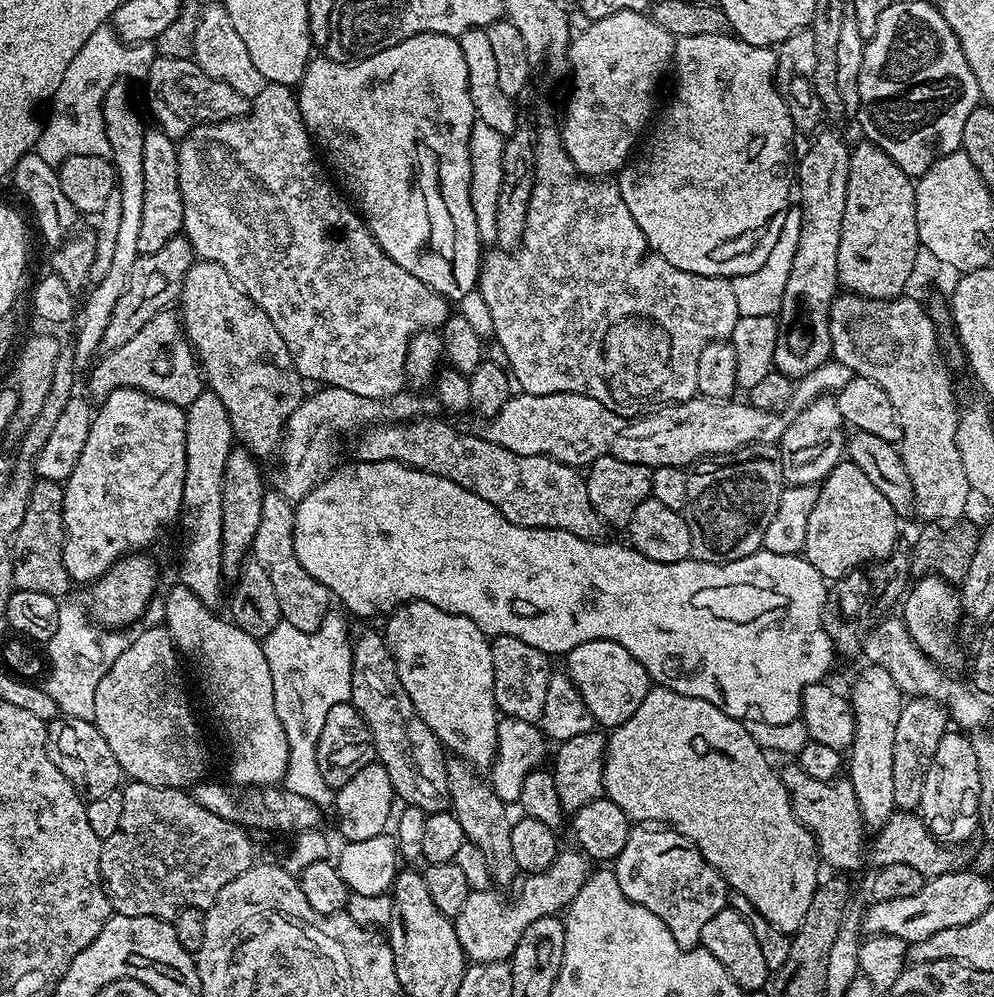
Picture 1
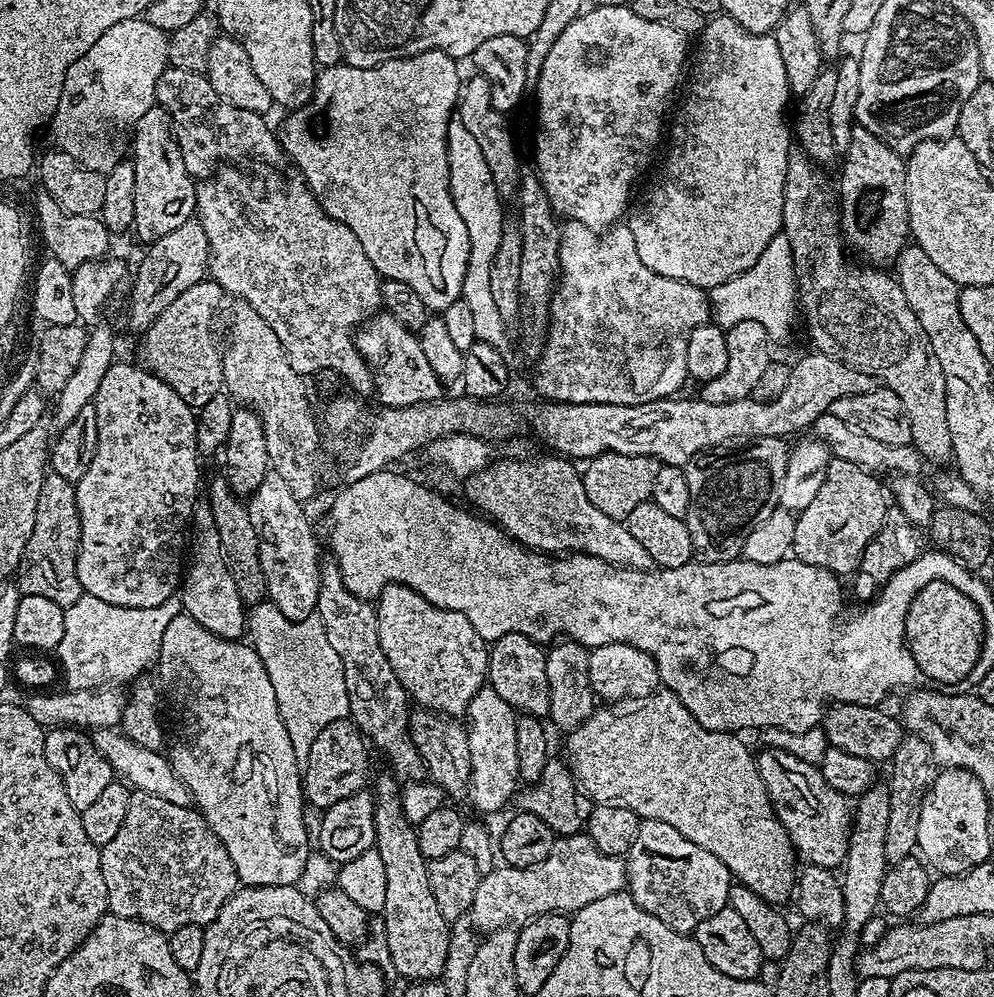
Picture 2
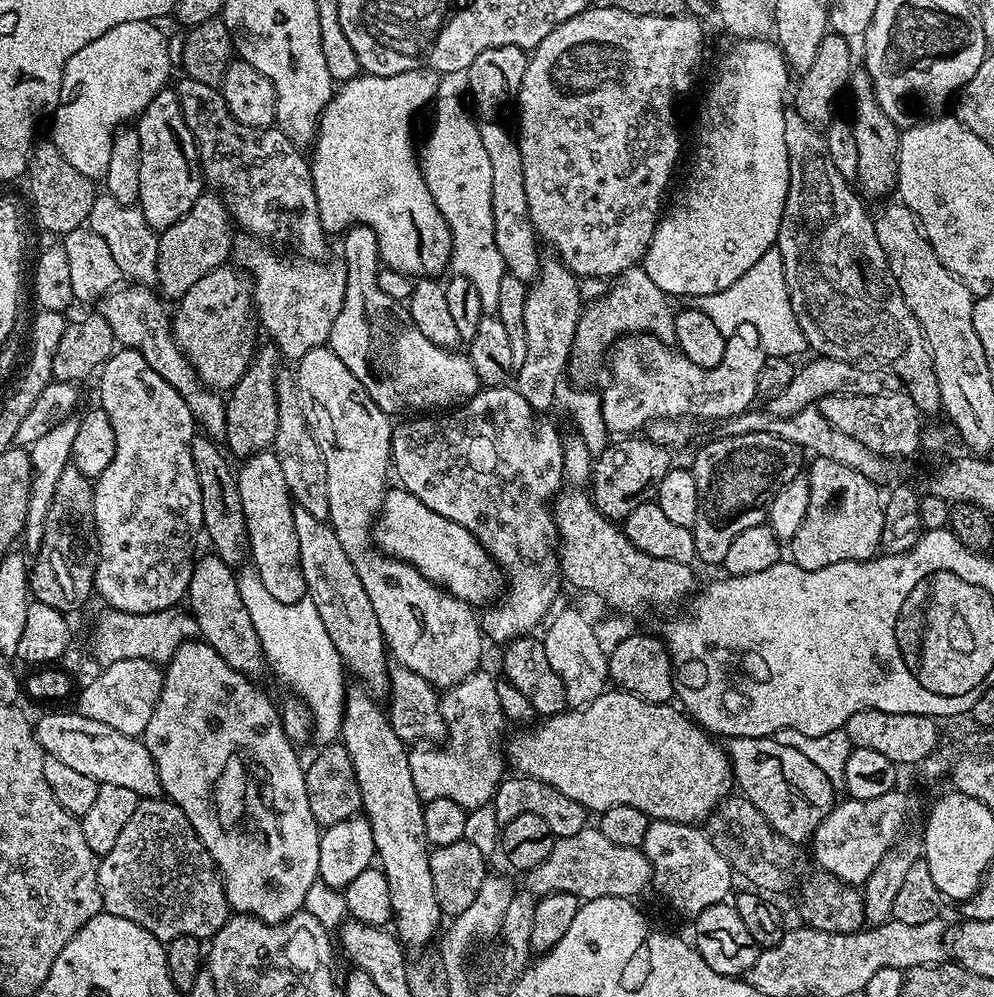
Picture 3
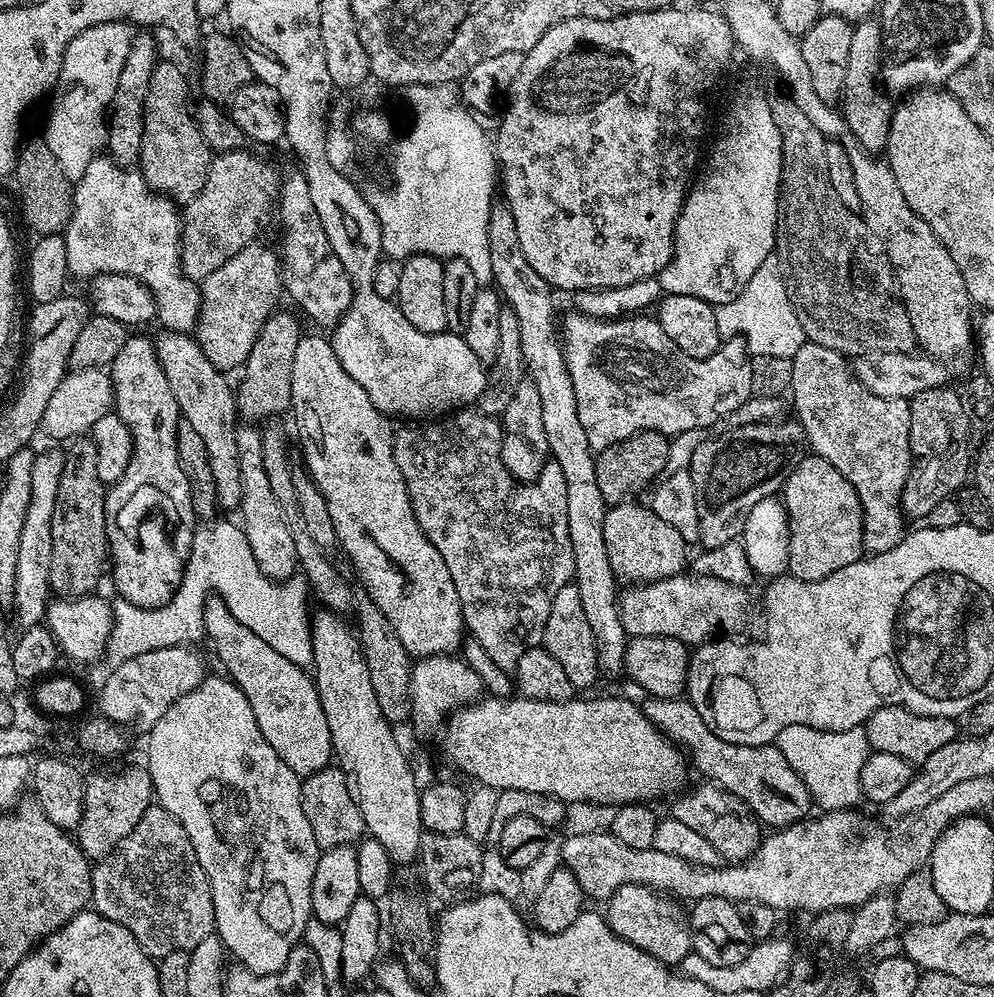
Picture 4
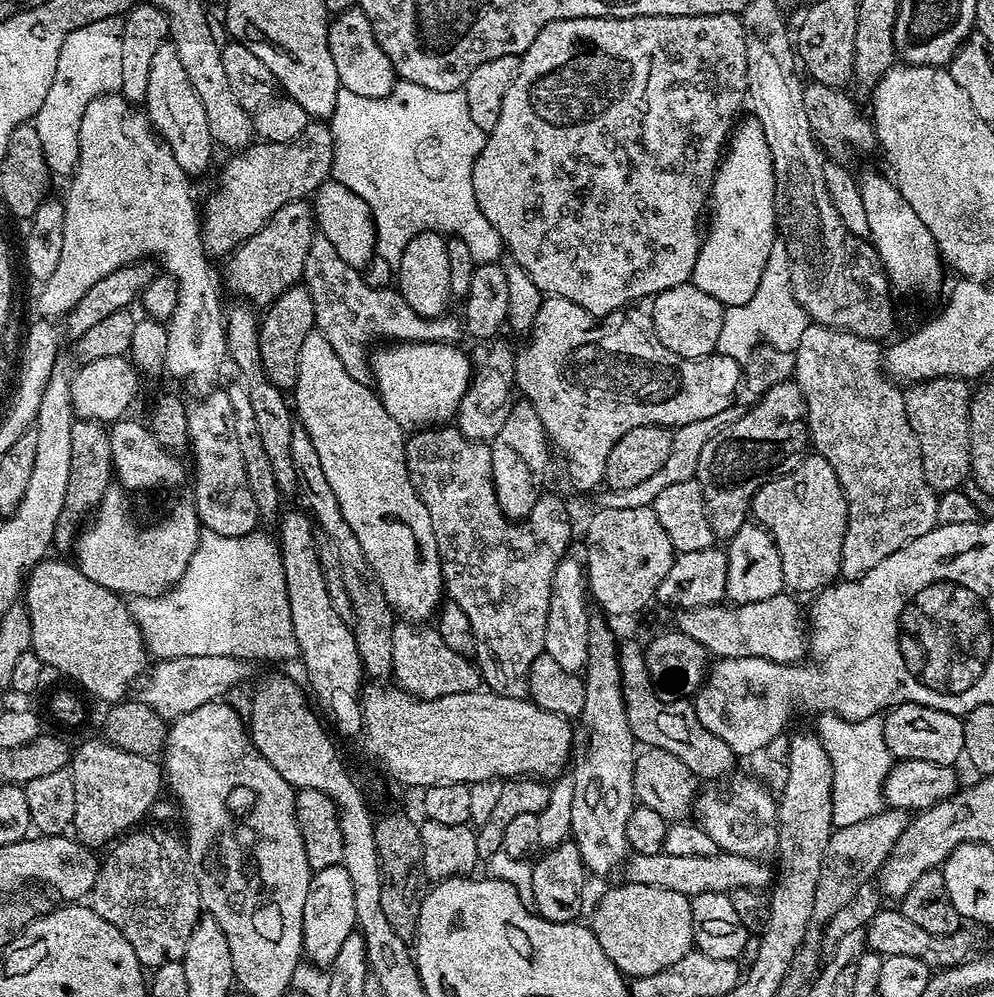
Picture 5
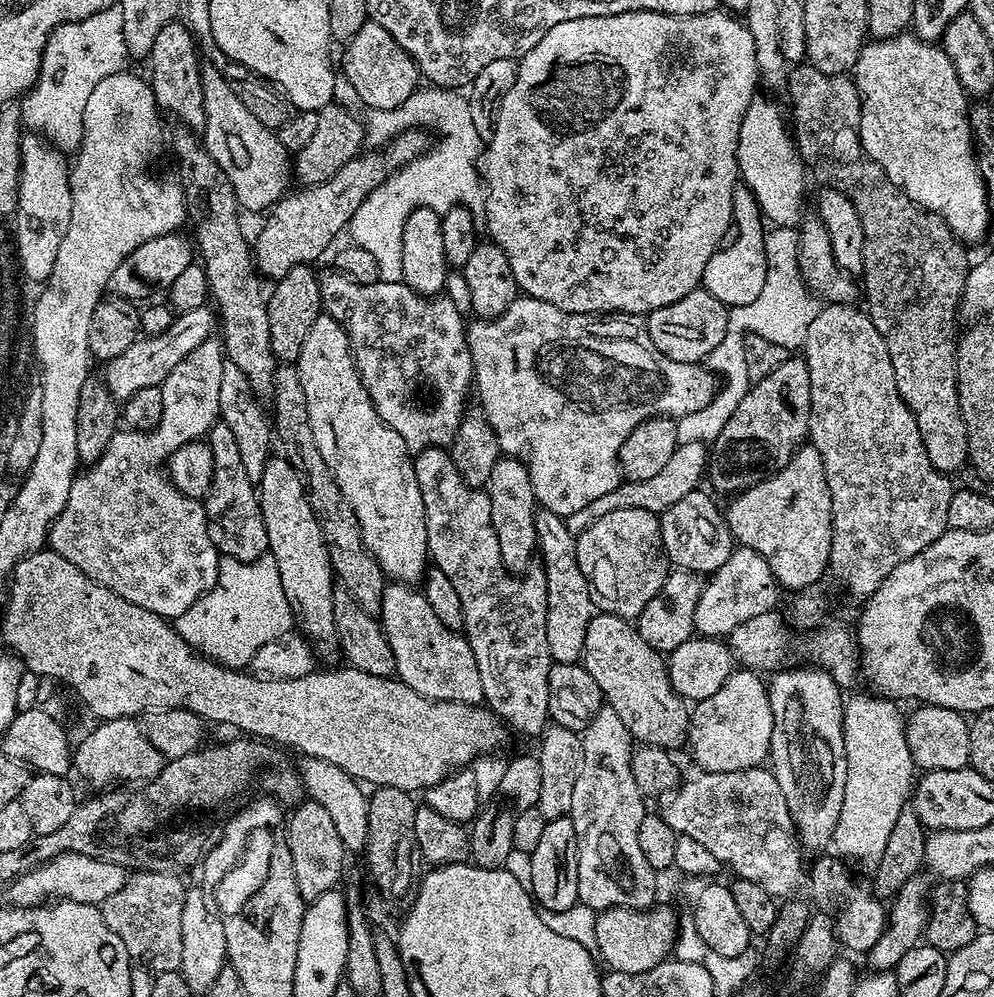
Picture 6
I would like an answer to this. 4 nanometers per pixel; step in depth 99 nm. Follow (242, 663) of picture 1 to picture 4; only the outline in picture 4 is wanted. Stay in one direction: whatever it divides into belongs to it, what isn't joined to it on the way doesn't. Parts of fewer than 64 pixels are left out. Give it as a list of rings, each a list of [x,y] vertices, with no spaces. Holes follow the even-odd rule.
[[[209,675],[196,689],[190,690],[184,696],[180,696],[155,724],[151,725],[148,736],[148,761],[146,767],[152,779],[152,790],[159,807],[165,808],[170,814],[178,818],[178,822],[186,830],[190,842],[194,846],[194,854],[210,882],[210,890],[214,898],[214,918],[216,919],[215,935],[219,936],[225,949],[230,953],[239,967],[250,970],[256,976],[272,976],[276,972],[282,972],[289,967],[293,959],[292,947],[301,943],[304,928],[312,916],[312,879],[316,863],[322,849],[316,844],[314,830],[310,830],[310,822],[306,822],[306,814],[302,814],[302,798],[300,797],[301,777],[297,776],[282,758],[262,738],[262,730],[258,730],[258,722],[254,722],[254,710],[250,710],[250,702],[246,702],[246,694],[237,684],[223,675]]]

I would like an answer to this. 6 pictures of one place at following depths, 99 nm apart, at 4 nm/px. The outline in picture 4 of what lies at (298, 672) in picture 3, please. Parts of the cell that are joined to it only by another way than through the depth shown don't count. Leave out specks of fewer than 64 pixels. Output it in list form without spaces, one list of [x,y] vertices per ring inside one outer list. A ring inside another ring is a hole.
[[[204,522],[197,527],[184,577],[168,604],[157,608],[139,608],[119,594],[114,595],[111,579],[101,578],[97,582],[95,595],[110,601],[112,605],[112,629],[106,649],[109,669],[146,651],[176,645],[192,646],[196,644],[195,640],[203,641],[204,601],[208,599],[210,590],[224,599],[226,606],[230,606],[230,614],[234,614],[242,626],[254,630],[262,642],[270,642],[282,658],[301,666],[312,664],[312,626],[308,612],[310,587],[307,580],[300,574],[283,582],[266,578],[254,560],[254,550],[250,548],[243,527],[239,523],[216,523]]]

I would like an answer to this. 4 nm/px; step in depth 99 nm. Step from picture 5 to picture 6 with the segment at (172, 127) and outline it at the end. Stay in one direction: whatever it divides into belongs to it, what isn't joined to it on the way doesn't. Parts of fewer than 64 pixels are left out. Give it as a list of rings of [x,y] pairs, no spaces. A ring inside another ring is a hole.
[[[173,22],[162,26],[158,38],[154,38],[152,53],[146,57],[146,64],[152,71],[150,83],[157,109],[169,108],[176,115],[174,117],[177,121],[183,121],[195,130],[203,129],[206,122],[200,77],[202,60],[199,59],[201,60],[201,57],[198,55],[196,39],[192,37],[192,31],[184,22]]]

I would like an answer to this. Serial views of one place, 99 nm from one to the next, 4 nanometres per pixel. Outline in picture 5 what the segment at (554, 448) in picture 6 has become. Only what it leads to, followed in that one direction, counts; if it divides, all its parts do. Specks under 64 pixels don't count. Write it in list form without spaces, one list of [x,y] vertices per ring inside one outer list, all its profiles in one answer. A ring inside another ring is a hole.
[[[545,295],[542,306],[538,310],[538,318],[534,322],[530,335],[527,337],[527,340],[529,339],[528,345],[516,352],[516,388],[519,395],[531,403],[534,410],[537,411],[539,418],[542,420],[542,426],[548,432],[549,441],[554,445],[555,451],[557,453],[560,451],[572,463],[568,468],[568,476],[584,492],[590,491],[591,488],[597,487],[596,489],[599,489],[601,487],[604,479],[606,458],[610,454],[610,450],[614,450],[614,442],[618,442],[618,438],[622,438],[622,434],[630,434],[630,430],[634,430],[638,426],[646,426],[647,424],[657,424],[663,428],[675,429],[682,424],[699,422],[713,417],[714,414],[722,414],[722,410],[726,410],[737,399],[736,391],[741,391],[742,388],[741,361],[719,354],[703,356],[697,360],[694,358],[682,358],[682,354],[674,354],[674,350],[666,350],[666,346],[662,346],[662,342],[658,342],[651,315],[644,313],[643,316],[640,312],[631,312],[629,311],[627,314],[623,311],[613,312],[612,315],[605,316],[599,320],[597,317],[591,316],[585,308],[570,302],[566,298]]]

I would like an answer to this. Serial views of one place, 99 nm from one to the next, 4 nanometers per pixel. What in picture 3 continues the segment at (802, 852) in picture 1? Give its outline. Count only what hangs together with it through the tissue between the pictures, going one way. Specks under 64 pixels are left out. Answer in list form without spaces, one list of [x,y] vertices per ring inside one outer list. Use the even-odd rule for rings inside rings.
[[[606,690],[598,698],[594,698],[594,702],[590,702],[586,707],[565,710],[558,713],[557,716],[547,717],[543,722],[537,723],[536,726],[536,733],[520,732],[509,744],[507,741],[506,756],[511,767],[513,764],[517,768],[513,769],[521,776],[532,776],[535,780],[541,780],[550,786],[554,786],[554,790],[566,794],[566,798],[578,802],[589,813],[599,814],[610,810],[610,806],[630,806],[632,804],[638,810],[642,810],[642,814],[646,814],[649,821],[669,820],[670,822],[696,826],[711,817],[712,813],[716,811],[717,804],[729,795],[734,784],[732,766],[728,763],[727,751],[723,747],[718,748],[711,735],[705,734],[699,724],[693,722],[679,707],[673,706],[671,703],[651,704],[645,700],[640,700],[637,696],[631,696],[628,692]]]

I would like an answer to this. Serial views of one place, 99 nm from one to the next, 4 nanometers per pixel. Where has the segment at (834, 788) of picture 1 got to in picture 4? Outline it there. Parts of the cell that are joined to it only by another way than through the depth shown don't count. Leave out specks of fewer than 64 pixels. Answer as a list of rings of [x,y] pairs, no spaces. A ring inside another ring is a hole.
[[[648,698],[642,707],[650,723],[660,732],[668,735],[669,740],[677,748],[686,753],[691,767],[701,772],[705,781],[718,784],[730,794],[738,797],[746,804],[757,821],[762,825],[769,824],[769,829],[779,830],[798,824],[809,815],[808,787],[806,782],[786,762],[786,758],[775,743],[762,746],[742,746],[734,742],[726,742],[702,722],[702,714],[694,710],[687,702],[669,702]]]

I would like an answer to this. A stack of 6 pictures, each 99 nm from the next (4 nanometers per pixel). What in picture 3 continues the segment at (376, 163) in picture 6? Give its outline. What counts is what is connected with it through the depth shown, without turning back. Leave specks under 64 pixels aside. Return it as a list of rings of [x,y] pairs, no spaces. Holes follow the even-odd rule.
[[[221,266],[210,270],[186,294],[180,297],[178,307],[171,317],[172,336],[176,340],[176,345],[182,350],[182,354],[190,362],[190,366],[195,370],[196,376],[207,388],[212,389],[217,394],[227,393],[242,378],[250,363],[250,357],[254,352],[252,344],[252,324],[254,328],[254,301],[249,281],[235,267]]]

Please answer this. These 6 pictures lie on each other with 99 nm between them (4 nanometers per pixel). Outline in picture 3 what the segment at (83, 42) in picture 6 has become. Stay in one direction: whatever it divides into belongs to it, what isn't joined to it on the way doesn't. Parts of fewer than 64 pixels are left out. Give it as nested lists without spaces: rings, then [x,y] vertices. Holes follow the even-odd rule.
[[[150,20],[122,22],[114,30],[106,30],[102,38],[94,38],[90,46],[82,46],[64,67],[60,102],[50,116],[50,143],[78,174],[86,174],[94,182],[106,174],[116,129],[143,112],[150,98],[169,83],[174,52],[168,49],[163,30],[156,26]]]

